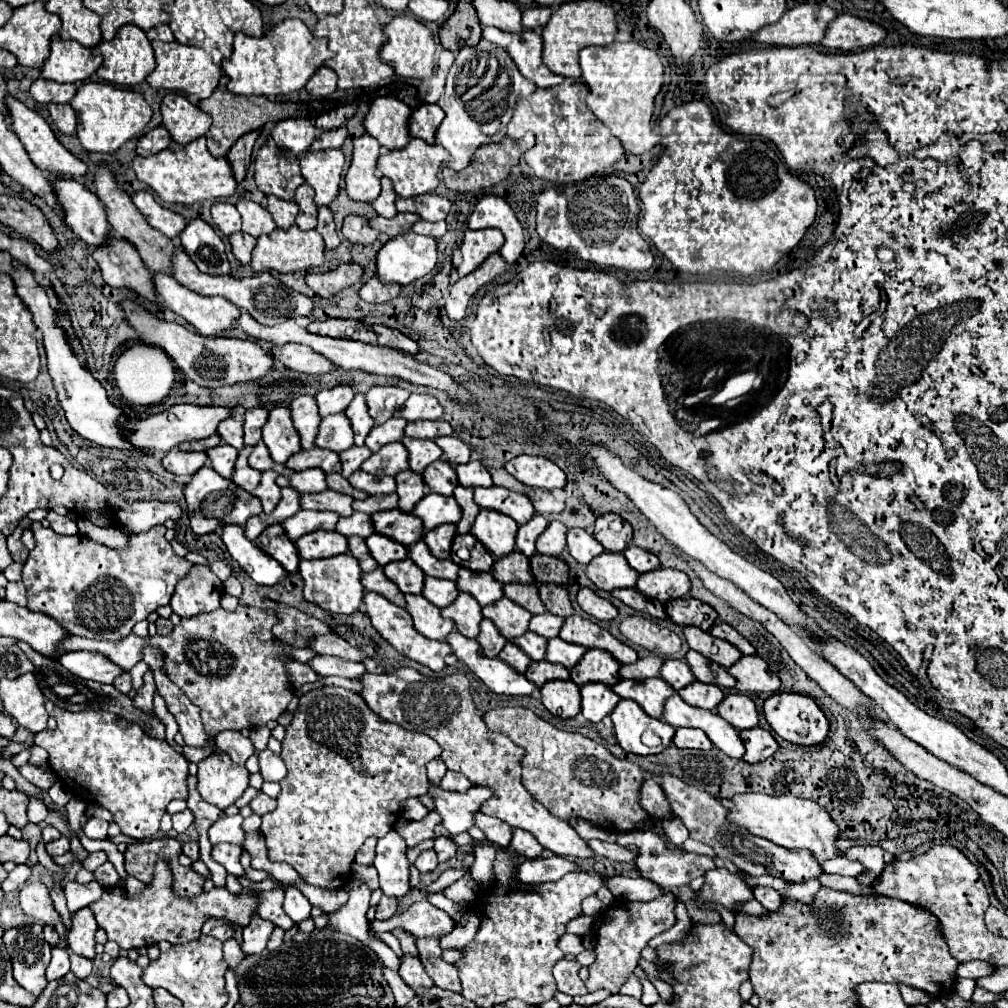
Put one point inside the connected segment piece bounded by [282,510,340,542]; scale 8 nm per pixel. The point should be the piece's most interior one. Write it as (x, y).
(305, 521)

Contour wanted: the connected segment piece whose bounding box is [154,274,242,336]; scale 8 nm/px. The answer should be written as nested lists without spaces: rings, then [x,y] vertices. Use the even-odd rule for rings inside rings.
[[[156,274],[154,276],[154,282],[156,282],[156,290],[158,290],[158,296],[162,300],[162,304],[166,308],[170,308],[172,312],[180,314],[188,324],[192,324],[200,334],[204,336],[220,336],[222,332],[230,330],[236,326],[236,320],[240,318],[240,308],[236,308],[232,302],[216,296],[216,298],[204,298],[192,290],[188,290],[186,286],[178,284],[172,276],[166,276],[166,274]]]

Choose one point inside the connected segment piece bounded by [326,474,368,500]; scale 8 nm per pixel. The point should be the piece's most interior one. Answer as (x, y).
(337, 482)

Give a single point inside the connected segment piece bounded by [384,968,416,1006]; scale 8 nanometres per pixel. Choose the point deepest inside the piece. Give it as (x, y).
(402, 992)

